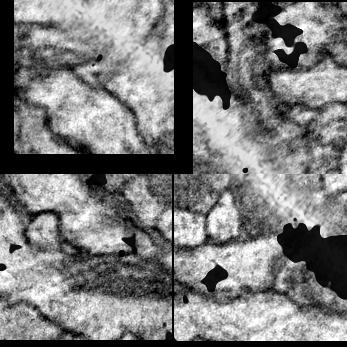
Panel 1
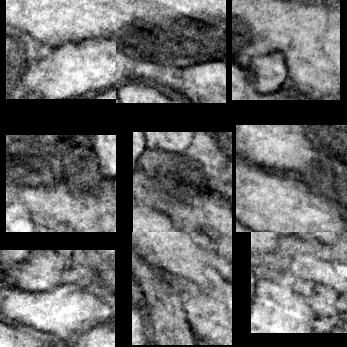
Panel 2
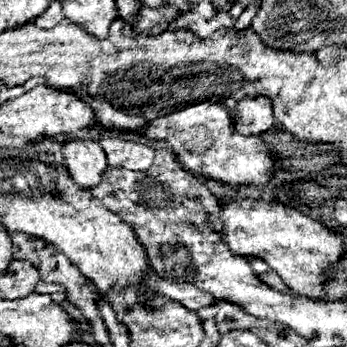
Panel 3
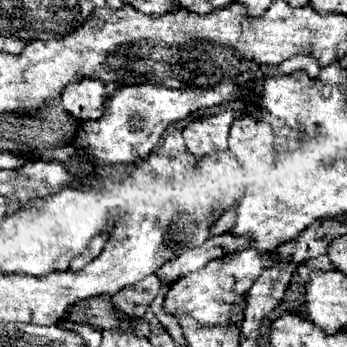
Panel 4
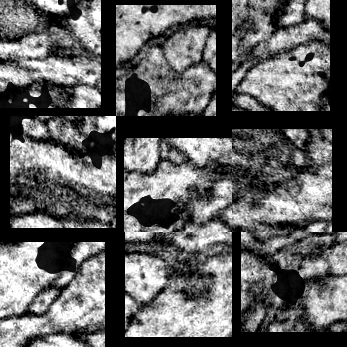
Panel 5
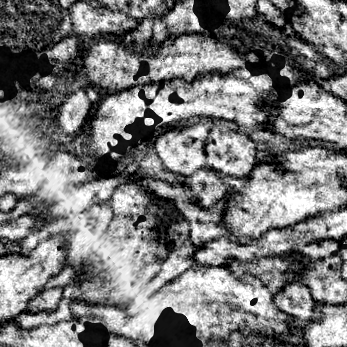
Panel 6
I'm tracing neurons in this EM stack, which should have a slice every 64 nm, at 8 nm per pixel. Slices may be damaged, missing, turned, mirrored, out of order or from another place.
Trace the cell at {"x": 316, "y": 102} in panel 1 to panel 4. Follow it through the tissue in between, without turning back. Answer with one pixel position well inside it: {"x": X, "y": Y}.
{"x": 334, "y": 301}

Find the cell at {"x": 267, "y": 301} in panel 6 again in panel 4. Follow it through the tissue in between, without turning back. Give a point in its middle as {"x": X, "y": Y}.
{"x": 211, "y": 296}

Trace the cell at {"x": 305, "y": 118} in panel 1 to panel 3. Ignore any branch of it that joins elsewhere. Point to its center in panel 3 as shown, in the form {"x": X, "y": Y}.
{"x": 56, "y": 293}

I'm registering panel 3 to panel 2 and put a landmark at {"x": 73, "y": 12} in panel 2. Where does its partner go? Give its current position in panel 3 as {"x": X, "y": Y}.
{"x": 53, "y": 60}

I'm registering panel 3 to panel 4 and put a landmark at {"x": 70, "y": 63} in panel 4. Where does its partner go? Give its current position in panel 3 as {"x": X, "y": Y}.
{"x": 269, "y": 80}

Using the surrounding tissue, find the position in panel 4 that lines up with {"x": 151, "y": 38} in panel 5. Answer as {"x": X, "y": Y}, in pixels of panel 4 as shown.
{"x": 170, "y": 126}

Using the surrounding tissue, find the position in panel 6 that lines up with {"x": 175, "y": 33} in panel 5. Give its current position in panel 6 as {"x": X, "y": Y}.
{"x": 169, "y": 132}

